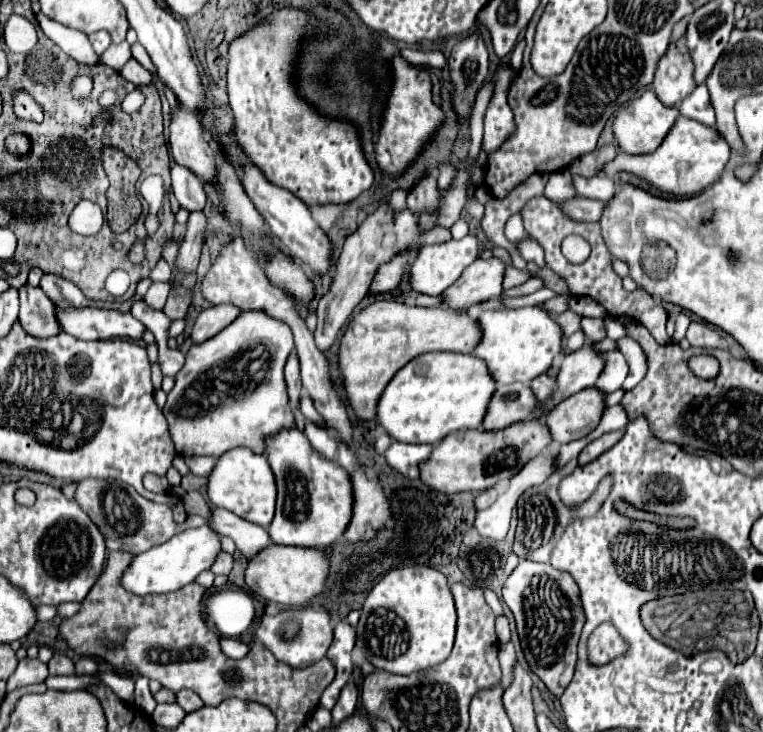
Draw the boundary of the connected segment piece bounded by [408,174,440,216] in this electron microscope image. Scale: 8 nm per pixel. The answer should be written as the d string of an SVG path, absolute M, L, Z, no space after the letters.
M428 174L424 176L418 186L414 190L408 192L408 208L412 210L414 216L420 216L420 208L432 208L432 204L438 204L438 196L436 196L436 184L432 184L434 176Z

